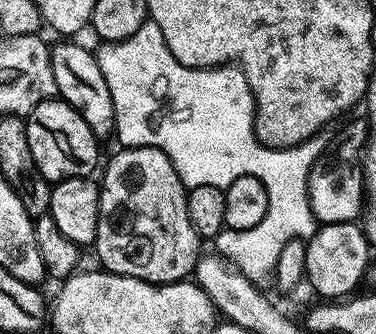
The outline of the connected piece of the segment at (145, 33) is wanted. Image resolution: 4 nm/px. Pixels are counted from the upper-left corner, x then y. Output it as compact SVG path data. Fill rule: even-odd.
M146 19L143 27L139 27L139 31L135 31L135 35L131 35L122 41L114 41L105 43L96 50L95 56L99 67L103 71L103 79L107 79L107 91L111 91L111 99L115 107L115 130L116 140L121 140L122 146L134 149L140 145L150 145L159 151L163 151L167 155L167 159L171 159L171 163L175 167L175 171L179 175L179 179L186 187L206 184L207 177L205 173L229 173L228 175L248 175L259 179L263 183L263 187L267 187L267 195L269 196L269 210L267 215L263 215L263 223L259 223L250 229L239 229L236 231L222 231L217 234L215 244L217 244L216 252L224 257L237 272L242 273L246 279L254 283L261 283L265 276L272 274L277 268L277 260L283 251L283 247L287 247L287 243L292 237L300 237L308 239L317 232L319 225L314 220L312 207L309 205L308 199L308 177L309 169L315 163L318 156L323 152L323 146L320 145L320 140L310 139L304 141L303 144L297 145L294 149L268 149L266 145L261 144L257 140L257 133L253 129L253 92L247 83L247 79L243 75L243 71L236 67L194 67L184 65L175 59L175 55L171 55L171 51L167 47L167 43L163 39L163 31L159 31L159 27L154 21Z

